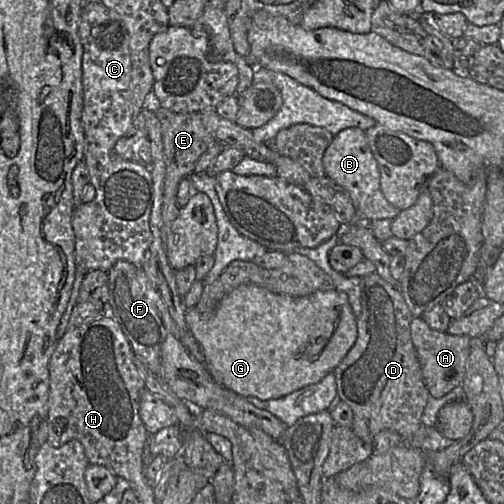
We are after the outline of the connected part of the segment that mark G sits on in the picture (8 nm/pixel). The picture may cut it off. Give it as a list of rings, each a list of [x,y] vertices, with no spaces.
[[[243,284],[233,289],[221,300],[215,313],[210,319],[202,319],[197,308],[192,307],[187,309],[185,313],[185,320],[188,330],[202,347],[205,357],[205,366],[211,373],[214,380],[225,389],[230,390],[244,398],[256,397],[260,400],[281,398],[308,385],[318,383],[328,373],[333,372],[333,370],[338,366],[355,344],[357,339],[357,319],[349,303],[348,296],[338,289],[316,291],[306,296],[296,297],[277,294],[253,284]]]

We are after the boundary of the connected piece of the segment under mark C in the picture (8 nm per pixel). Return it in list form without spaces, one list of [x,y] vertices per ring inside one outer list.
[[[90,2],[83,4],[80,17],[81,19],[78,27],[78,36],[83,48],[81,65],[83,88],[82,128],[84,133],[83,162],[87,167],[89,184],[95,190],[94,198],[88,203],[77,204],[72,216],[72,227],[75,234],[75,263],[76,268],[79,268],[84,278],[85,274],[92,270],[102,270],[107,272],[116,262],[120,260],[128,261],[135,266],[142,267],[145,256],[148,253],[148,250],[152,243],[153,235],[150,228],[150,215],[153,206],[154,188],[149,168],[140,161],[119,158],[115,154],[114,148],[118,140],[130,130],[133,121],[138,117],[142,109],[144,109],[147,104],[149,104],[150,98],[152,96],[154,78],[149,60],[148,45],[145,47],[144,51],[144,49],[142,49],[142,45],[137,44],[137,42],[131,42],[131,38],[128,34],[123,19],[116,11],[107,8],[100,2]]]

